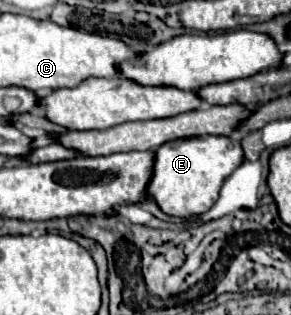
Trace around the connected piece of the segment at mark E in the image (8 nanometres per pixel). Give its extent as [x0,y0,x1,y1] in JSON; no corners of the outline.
[148,135,244,217]

